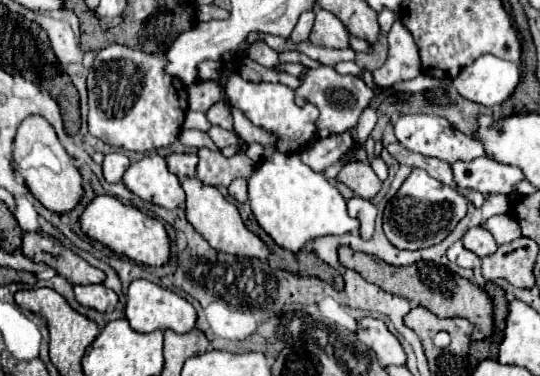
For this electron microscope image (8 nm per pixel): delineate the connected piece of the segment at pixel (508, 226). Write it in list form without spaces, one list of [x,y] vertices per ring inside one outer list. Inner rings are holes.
[[[494,215],[494,217],[490,217],[484,223],[484,229],[488,229],[494,235],[494,239],[496,239],[498,245],[512,243],[514,239],[522,237],[518,221],[514,217],[510,217],[510,215]]]

